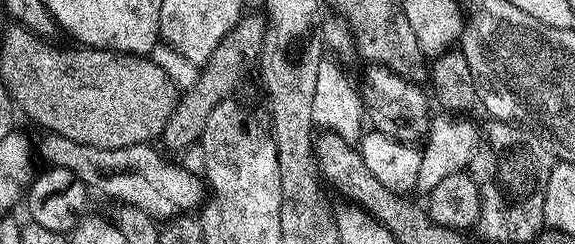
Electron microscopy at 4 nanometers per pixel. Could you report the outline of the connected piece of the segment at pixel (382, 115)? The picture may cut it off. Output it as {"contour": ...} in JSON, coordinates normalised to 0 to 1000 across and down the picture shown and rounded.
{"contour":[[[643,262],[635,279],[638,287],[630,320],[630,352],[626,336],[626,381],[642,512],[663,549],[682,557],[697,582],[725,586],[748,525],[751,455],[748,455],[750,422],[744,414],[743,373],[718,352],[713,340],[718,332],[708,307],[692,303],[690,291],[678,287],[671,270]]]}

